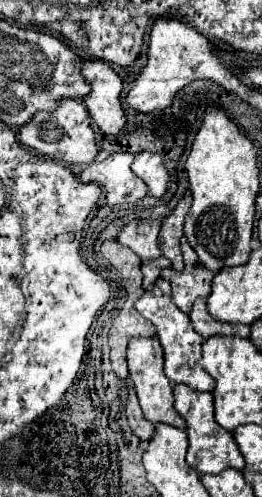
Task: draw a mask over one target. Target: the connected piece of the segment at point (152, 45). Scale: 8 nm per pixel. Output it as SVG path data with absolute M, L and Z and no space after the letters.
M158 17L150 29L146 65L142 67L132 89L124 97L124 103L136 113L150 113L154 109L164 109L172 103L172 97L194 79L216 81L218 85L234 93L238 93L244 87L244 83L212 53L212 43L204 35L200 35L194 27L188 27L178 19Z

